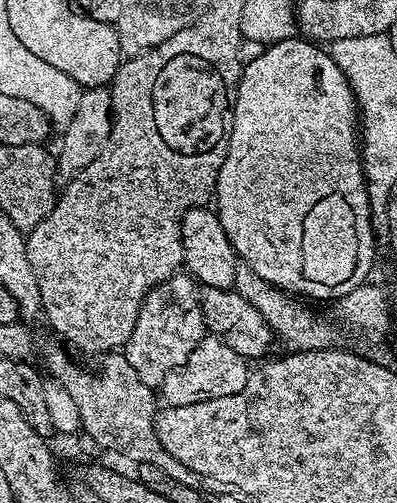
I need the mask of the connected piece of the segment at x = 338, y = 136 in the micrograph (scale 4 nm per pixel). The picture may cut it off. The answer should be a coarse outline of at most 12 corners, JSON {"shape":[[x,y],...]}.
{"shape":[[325,48],[243,64],[216,212],[285,294],[367,284],[360,110]]}

